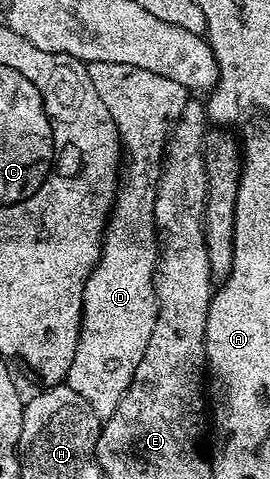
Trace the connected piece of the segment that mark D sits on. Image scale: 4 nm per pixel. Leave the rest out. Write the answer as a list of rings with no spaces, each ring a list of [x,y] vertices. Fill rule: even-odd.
[[[91,62],[87,68],[91,83],[95,83],[95,91],[99,91],[99,99],[103,99],[103,103],[107,103],[107,111],[111,111],[122,146],[127,148],[123,157],[123,180],[105,227],[101,257],[83,291],[81,334],[75,347],[75,359],[71,359],[67,383],[83,395],[83,399],[87,399],[97,414],[106,418],[119,407],[125,388],[135,375],[135,367],[139,367],[139,359],[143,359],[151,331],[155,331],[159,234],[153,208],[157,180],[161,178],[166,162],[165,147],[173,127],[191,97],[174,80],[139,67]],[[129,145],[138,145],[141,149],[129,148]]]

